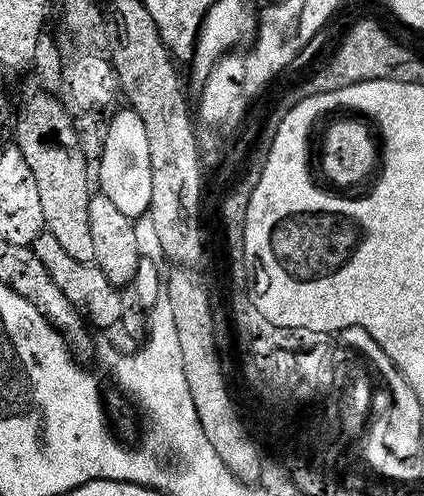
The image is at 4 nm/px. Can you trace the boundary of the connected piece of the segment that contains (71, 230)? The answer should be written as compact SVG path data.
M37 93L16 115L16 146L22 150L24 161L28 161L28 169L32 169L32 177L36 177L36 185L40 189L40 205L44 209L46 231L70 254L75 261L94 263L96 248L92 245L92 229L88 226L88 209L92 198L92 167L87 163L81 147L78 145L78 134L74 128L72 117L67 113L61 98L53 94Z

